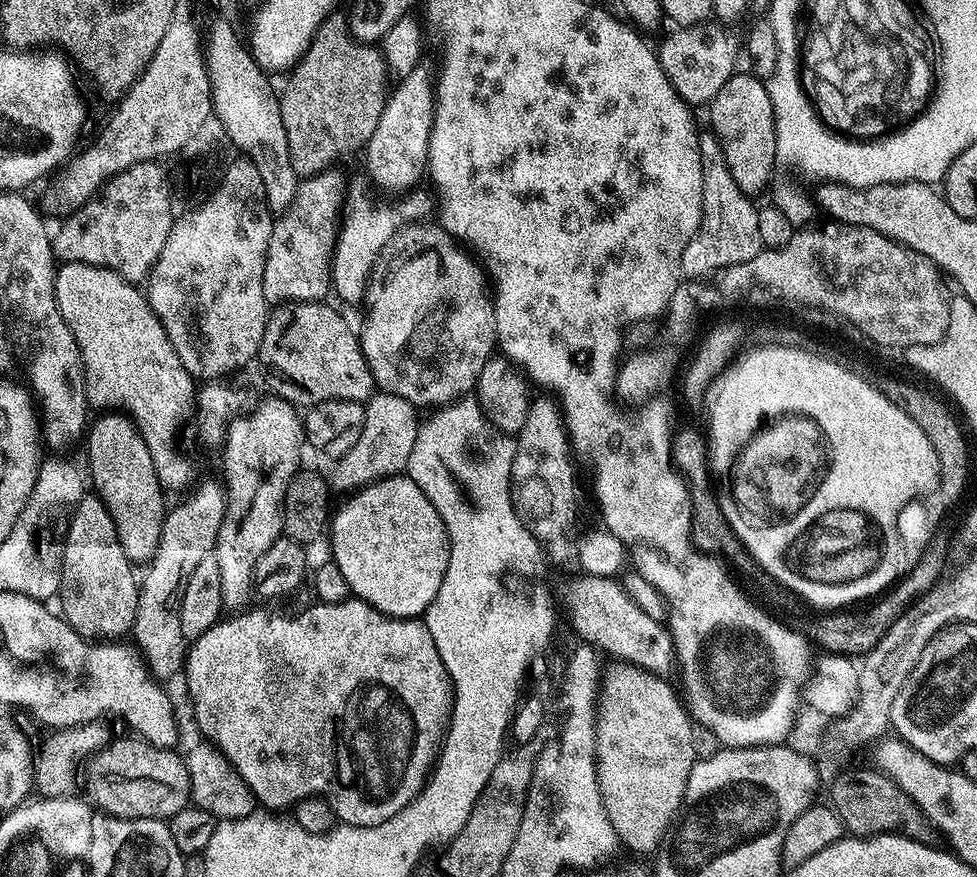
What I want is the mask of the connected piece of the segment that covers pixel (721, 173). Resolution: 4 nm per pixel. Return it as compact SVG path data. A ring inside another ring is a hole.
M704 130L700 134L700 149L704 163L702 178L702 218L694 238L686 246L680 263L681 273L685 277L701 276L707 278L720 268L729 268L735 264L754 258L762 250L758 238L757 205L753 197L738 190L730 170L724 161L724 146L719 139L711 136L711 131Z

